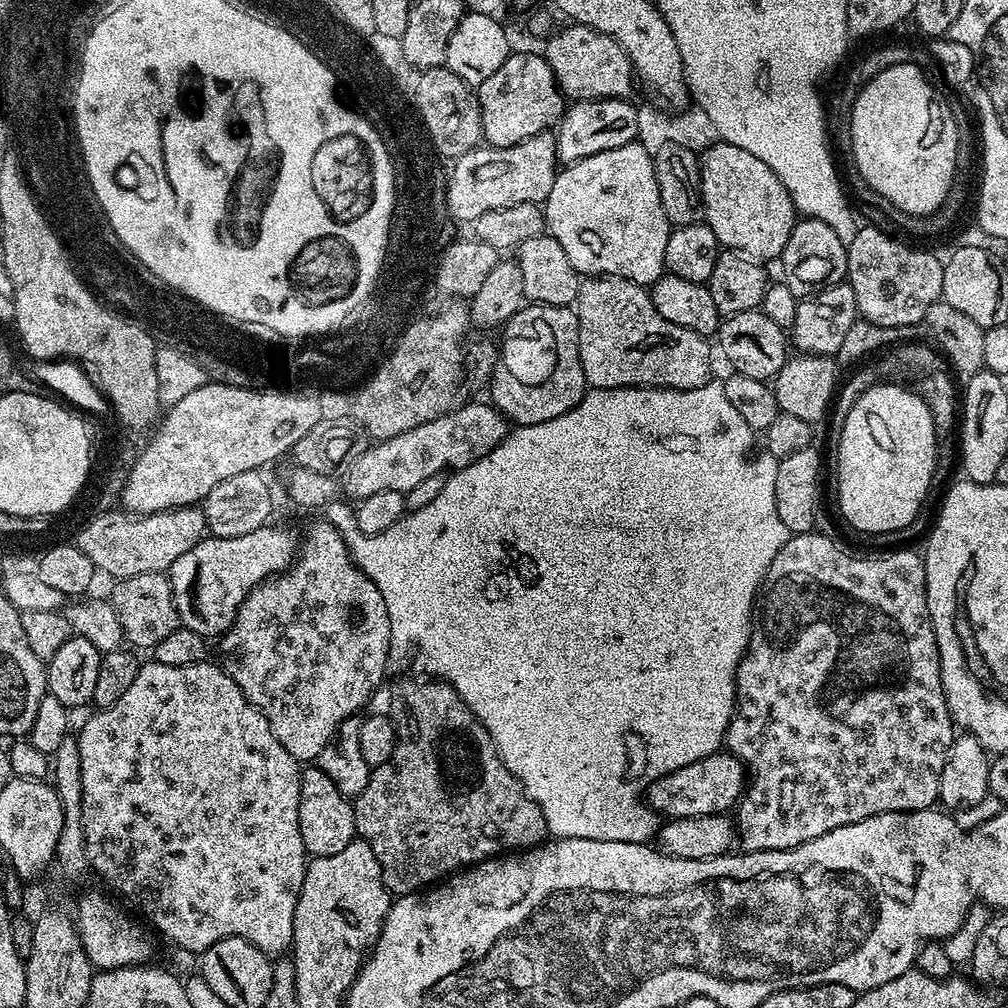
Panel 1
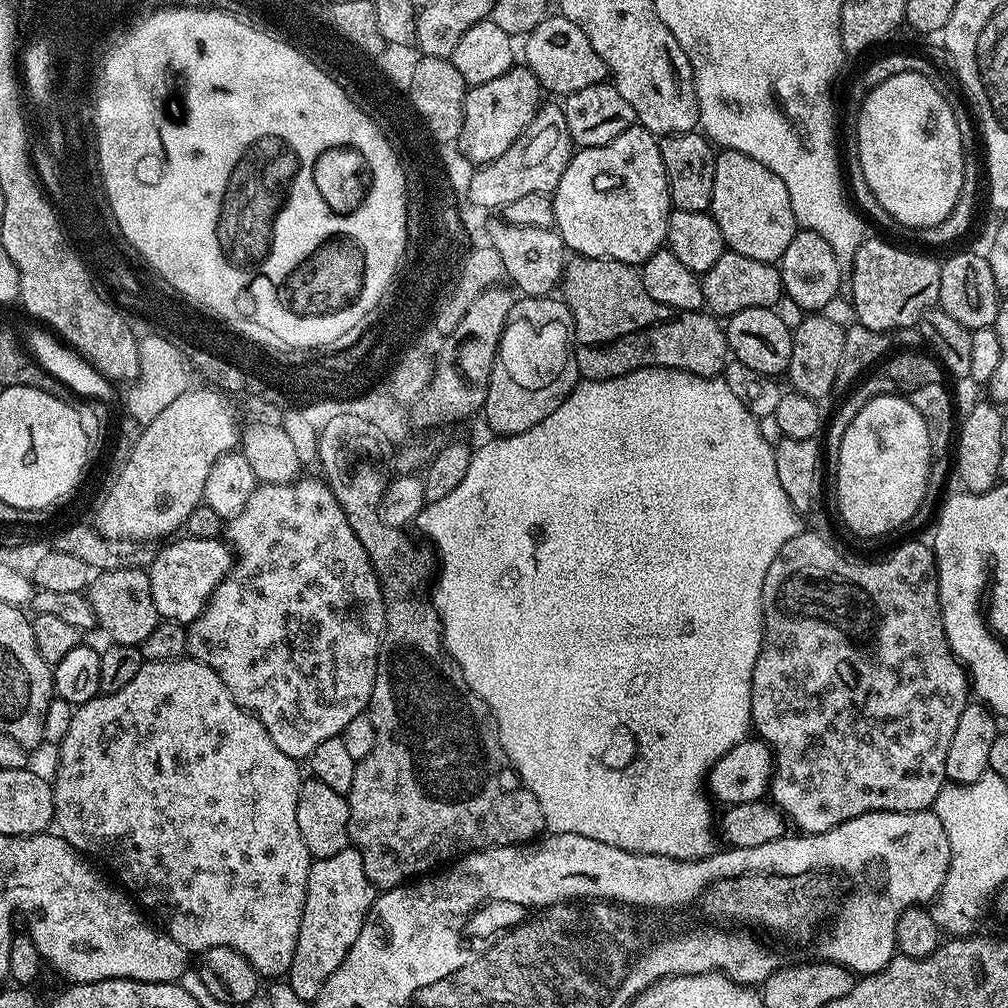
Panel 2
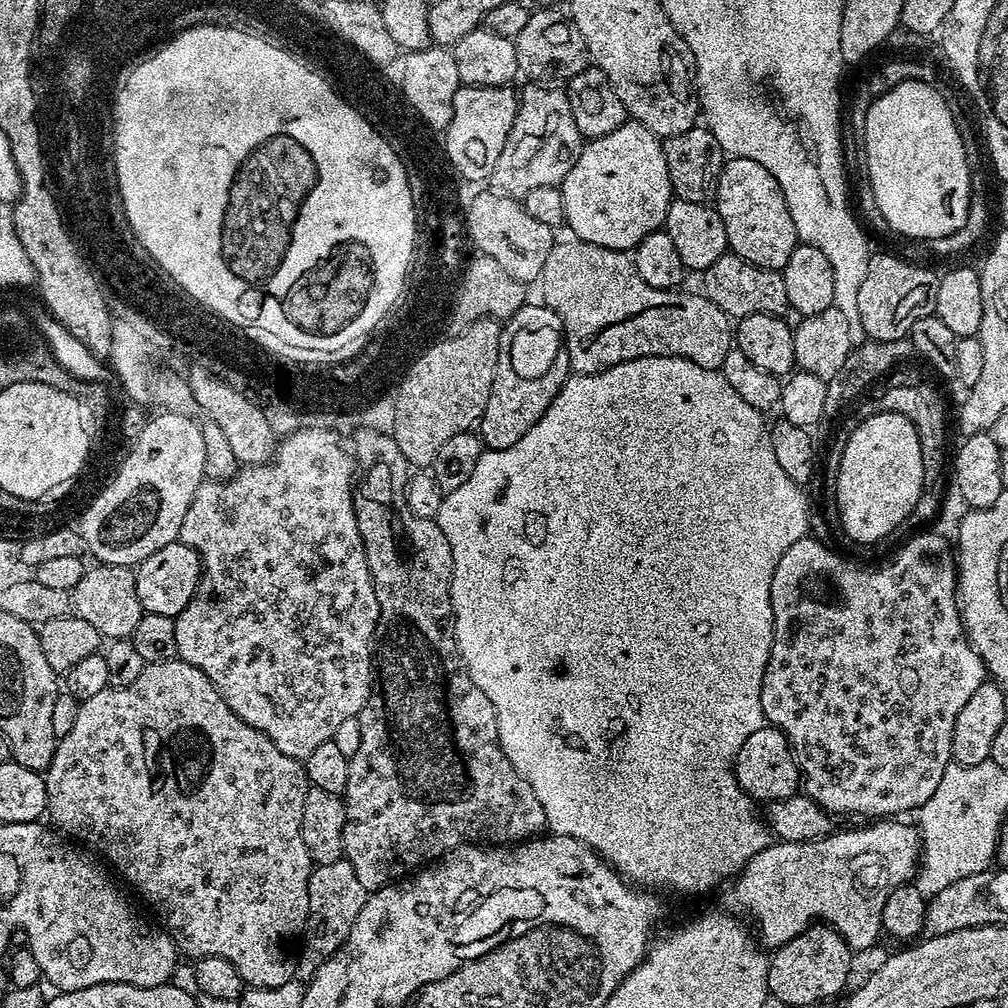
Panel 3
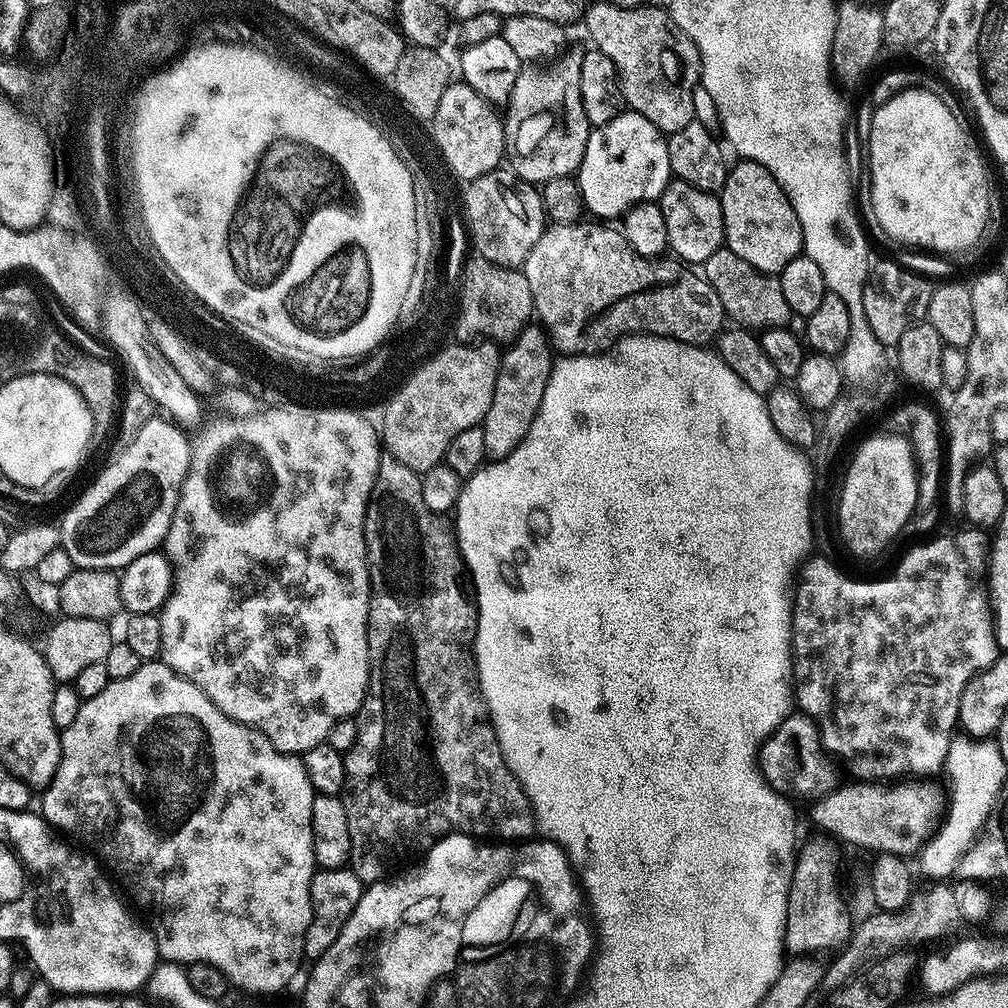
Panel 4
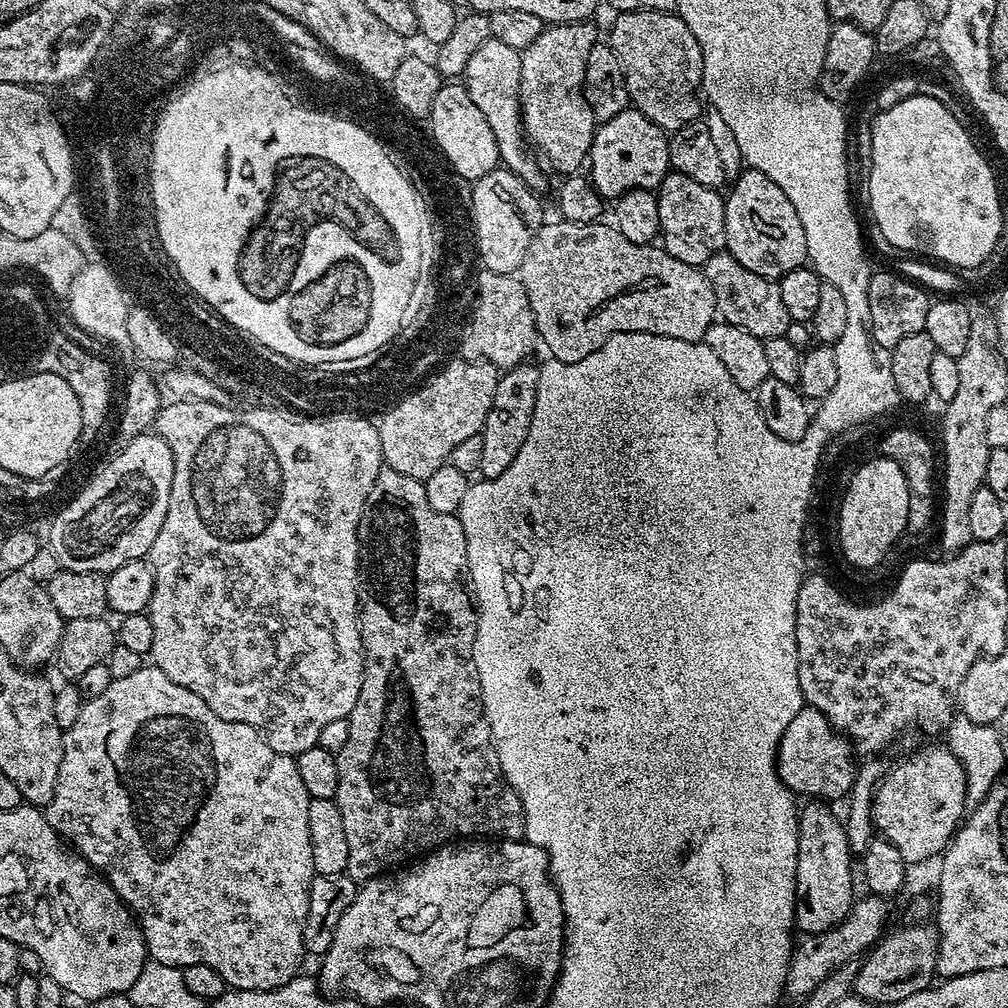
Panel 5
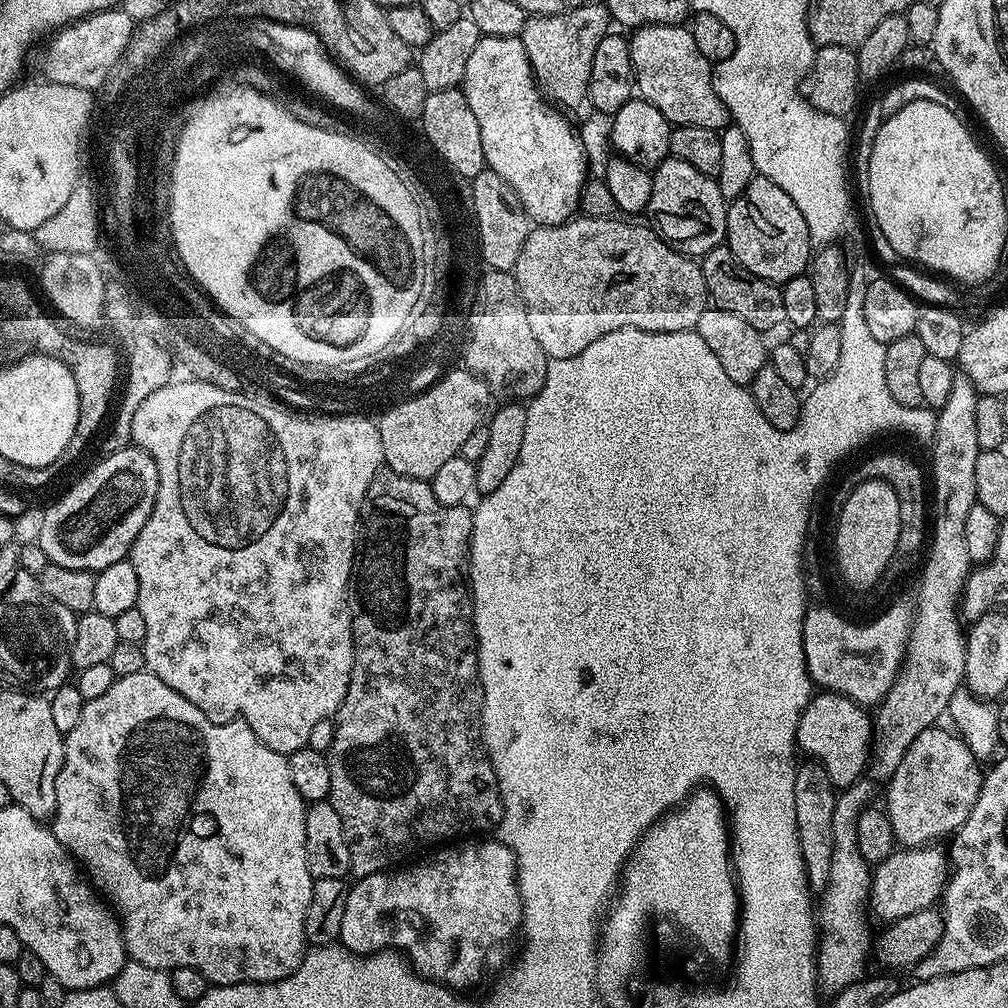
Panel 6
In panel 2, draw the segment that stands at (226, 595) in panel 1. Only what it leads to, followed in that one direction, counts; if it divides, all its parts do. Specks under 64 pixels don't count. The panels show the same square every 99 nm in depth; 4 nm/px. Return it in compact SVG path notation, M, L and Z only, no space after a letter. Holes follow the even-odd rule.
M188 536L185 540L175 540L168 542L173 544L163 545L165 548L153 558L152 565L147 565L146 571L154 606L158 610L161 621L187 626L193 624L204 613L204 607L211 600L214 590L233 571L234 553L223 539L220 541L211 540L208 536Z

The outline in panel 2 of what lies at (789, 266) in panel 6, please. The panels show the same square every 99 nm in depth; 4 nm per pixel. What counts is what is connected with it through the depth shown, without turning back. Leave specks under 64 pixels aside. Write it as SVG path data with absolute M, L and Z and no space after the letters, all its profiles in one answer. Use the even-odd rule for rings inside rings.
M729 148L716 152L710 214L718 222L718 230L722 230L724 243L731 251L767 264L780 261L798 231L790 194L786 194L782 178L762 166L762 162L754 162L754 158Z

